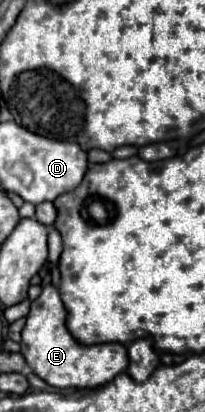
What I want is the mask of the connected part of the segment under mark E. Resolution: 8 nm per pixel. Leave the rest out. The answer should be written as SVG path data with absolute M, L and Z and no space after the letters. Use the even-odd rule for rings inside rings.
M46 286L42 294L30 304L26 326L22 330L22 356L32 372L56 388L96 388L110 382L118 372L126 370L128 356L124 344L94 344L82 346L66 330L66 308L54 286Z

